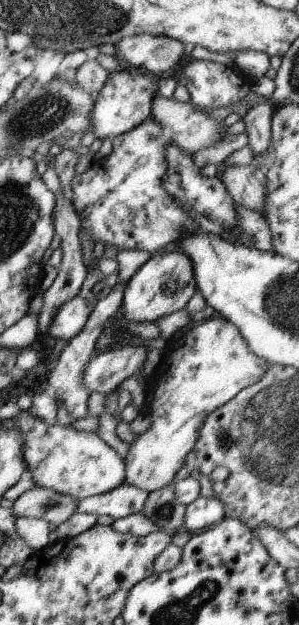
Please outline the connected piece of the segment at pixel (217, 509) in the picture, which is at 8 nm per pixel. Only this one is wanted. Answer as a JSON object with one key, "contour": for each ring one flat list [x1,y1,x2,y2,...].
{"contour":[[198,496,191,504,185,506,181,531,196,533,215,525,223,518,223,504,217,500,217,497]]}

